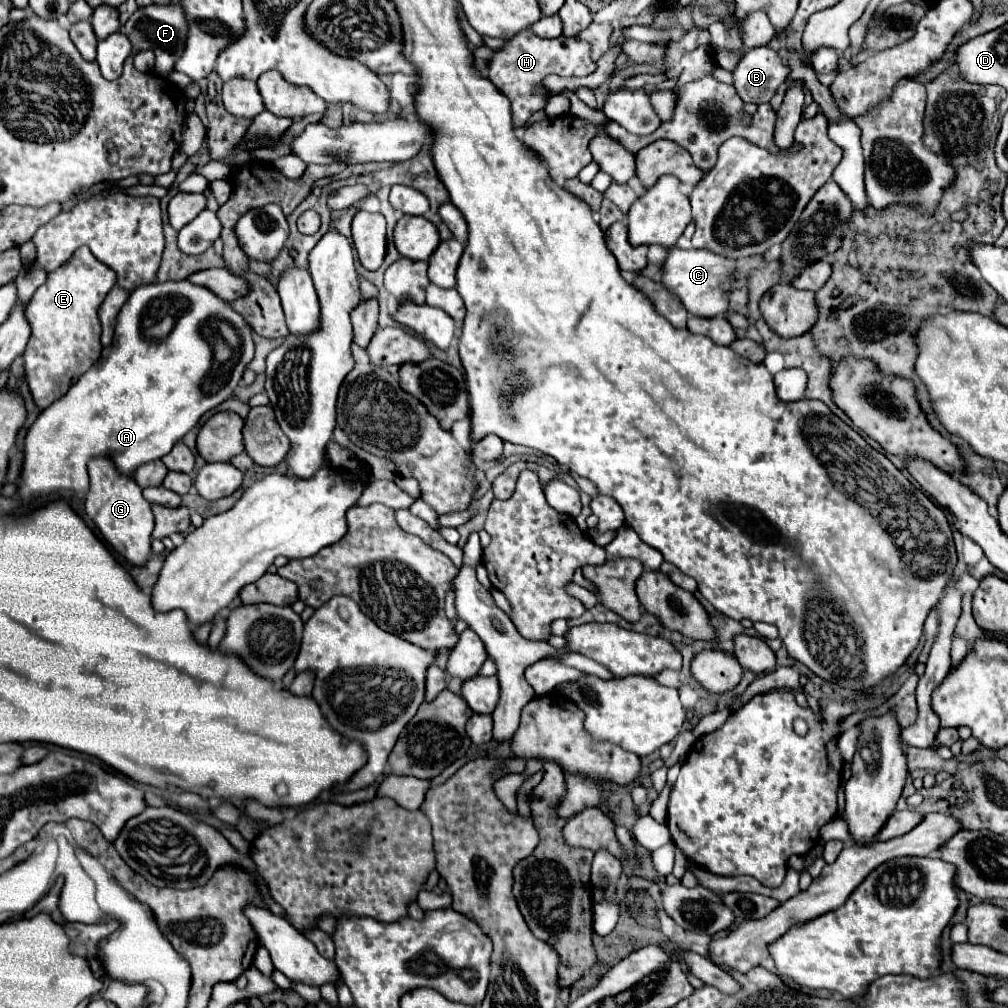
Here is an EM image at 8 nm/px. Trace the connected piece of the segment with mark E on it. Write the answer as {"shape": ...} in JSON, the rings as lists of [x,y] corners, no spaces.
{"shape":[[[78,248],[68,262],[48,274],[46,282],[24,306],[32,334],[24,350],[24,372],[34,404],[44,410],[64,396],[76,380],[94,366],[102,354],[98,308],[116,286],[116,272],[96,260],[90,248]]]}

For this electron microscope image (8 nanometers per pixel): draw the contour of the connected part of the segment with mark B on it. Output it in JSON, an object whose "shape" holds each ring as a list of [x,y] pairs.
{"shape":[[[752,48],[738,60],[736,68],[732,70],[732,80],[734,80],[734,88],[736,88],[738,96],[746,104],[762,104],[762,102],[770,102],[770,98],[774,96],[774,92],[786,80],[788,74],[790,74],[790,70],[782,64],[780,56],[774,50],[770,50],[770,48]]]}

